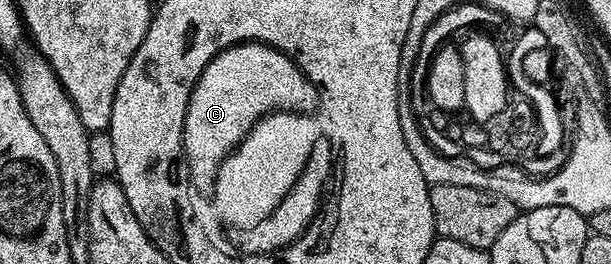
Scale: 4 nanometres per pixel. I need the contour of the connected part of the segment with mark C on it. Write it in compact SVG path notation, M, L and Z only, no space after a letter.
M243 43L217 53L204 67L188 103L182 132L182 152L187 169L190 170L190 181L199 191L210 191L214 188L217 169L221 163L248 135L250 129L262 117L278 110L293 110L296 113L313 114L319 108L316 87L306 79L298 64L286 57L279 49L261 43Z

